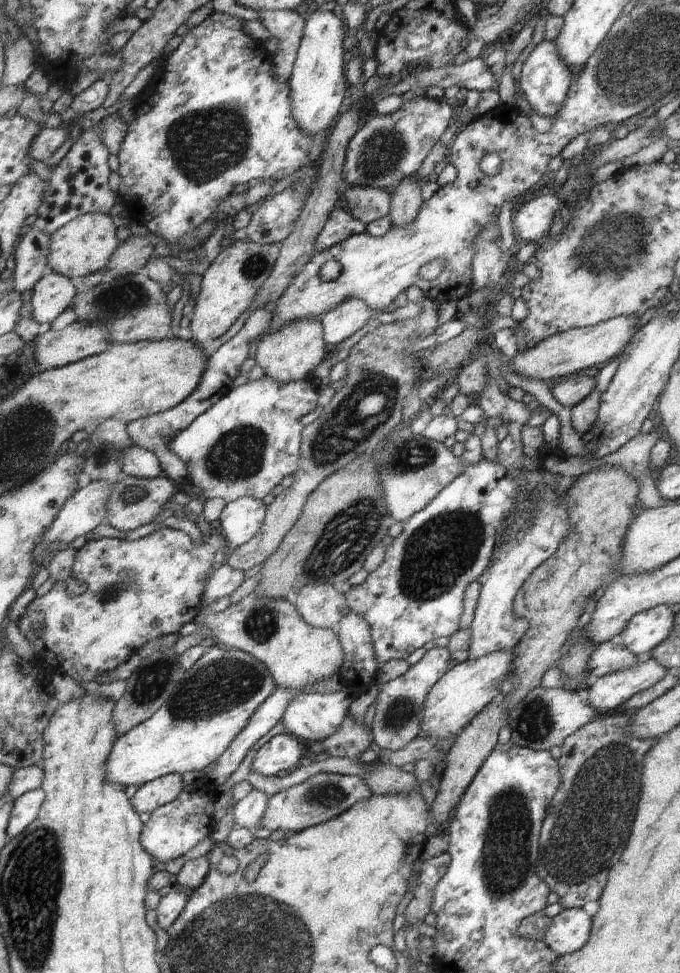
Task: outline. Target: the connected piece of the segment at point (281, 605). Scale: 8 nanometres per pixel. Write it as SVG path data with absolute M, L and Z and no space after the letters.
M249 594L242 601L228 606L224 611L213 612L210 605L205 605L198 614L196 621L214 631L215 641L227 648L251 654L266 664L274 675L279 687L303 690L324 678L339 673L345 662L345 652L335 629L321 628L308 623L298 611L298 607L284 598L272 599Z

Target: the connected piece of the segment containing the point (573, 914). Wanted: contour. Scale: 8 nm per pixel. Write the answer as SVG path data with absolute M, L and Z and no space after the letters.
M585 908L564 909L553 918L544 941L558 956L577 952L589 942L593 921Z

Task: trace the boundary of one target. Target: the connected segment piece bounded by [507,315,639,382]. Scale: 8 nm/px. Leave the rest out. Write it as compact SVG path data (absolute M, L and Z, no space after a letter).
M623 315L604 320L592 327L557 333L534 347L525 348L524 351L518 352L511 360L507 360L508 366L510 370L525 376L527 379L543 380L544 382L567 376L567 374L575 374L575 372L581 372L581 370L587 370L587 368L597 366L601 362L611 361L617 354L622 354L636 333L635 326L639 322L638 319L639 317L626 317Z

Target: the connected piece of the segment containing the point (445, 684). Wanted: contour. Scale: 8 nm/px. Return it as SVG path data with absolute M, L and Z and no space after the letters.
M500 650L478 659L455 663L428 694L422 722L422 728L428 732L428 736L433 738L449 738L455 734L459 736L483 709L501 697L499 686L505 680L511 680L515 657L514 650Z

